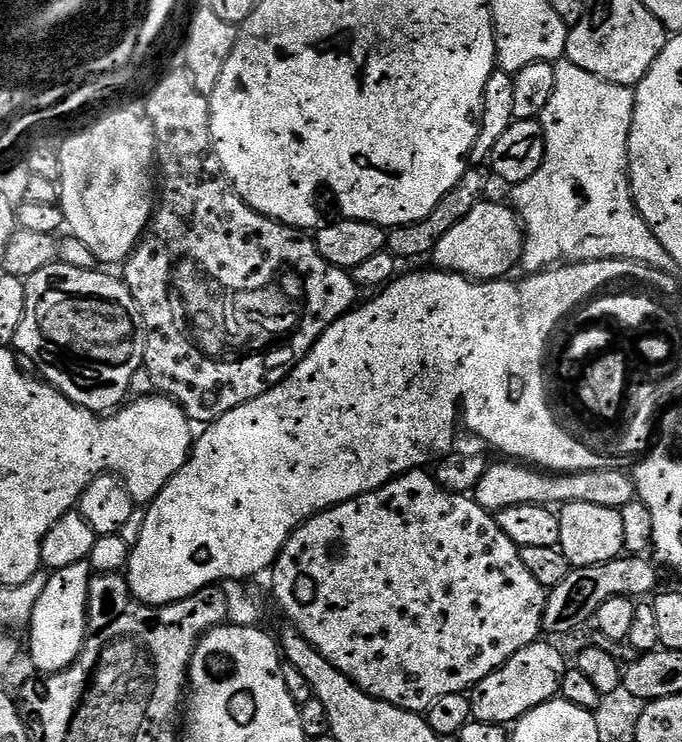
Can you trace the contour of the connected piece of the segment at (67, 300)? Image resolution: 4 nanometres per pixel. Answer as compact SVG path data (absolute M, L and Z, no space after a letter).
M55 263L38 270L38 274L30 274L30 278L24 281L26 290L26 314L22 314L22 326L18 326L18 334L14 334L14 348L25 361L33 360L41 377L52 387L57 388L70 402L77 404L79 408L85 408L97 414L108 414L119 409L129 399L131 393L131 379L139 367L144 366L146 354L146 334L142 314L138 310L138 302L134 302L134 294L130 294L128 285L119 275L107 276L104 270L91 268L75 268L69 264Z

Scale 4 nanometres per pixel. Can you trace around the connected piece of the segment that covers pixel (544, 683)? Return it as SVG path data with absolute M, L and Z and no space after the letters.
M537 642L518 650L514 658L494 670L494 674L482 678L482 682L471 689L472 719L512 726L530 710L542 706L548 700L557 699L560 684L564 681L566 657L555 643L544 643Z

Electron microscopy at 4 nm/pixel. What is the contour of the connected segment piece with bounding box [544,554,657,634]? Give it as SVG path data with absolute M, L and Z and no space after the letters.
M632 554L627 558L611 560L598 566L573 568L570 574L566 574L566 582L558 582L558 586L554 586L548 592L548 601L544 607L544 628L556 632L555 634L563 634L595 621L596 612L602 606L602 602L610 598L615 596L644 598L647 597L644 596L647 592L655 593L657 565L651 559L650 561L644 559L648 558Z

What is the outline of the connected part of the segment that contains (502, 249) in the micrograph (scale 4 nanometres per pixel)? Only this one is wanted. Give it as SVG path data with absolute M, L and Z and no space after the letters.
M485 198L458 222L446 235L442 237L442 242L432 252L431 263L441 272L457 272L459 276L467 276L470 280L503 280L523 261L524 258L524 224L520 216L516 213L511 203L499 204L496 200Z

